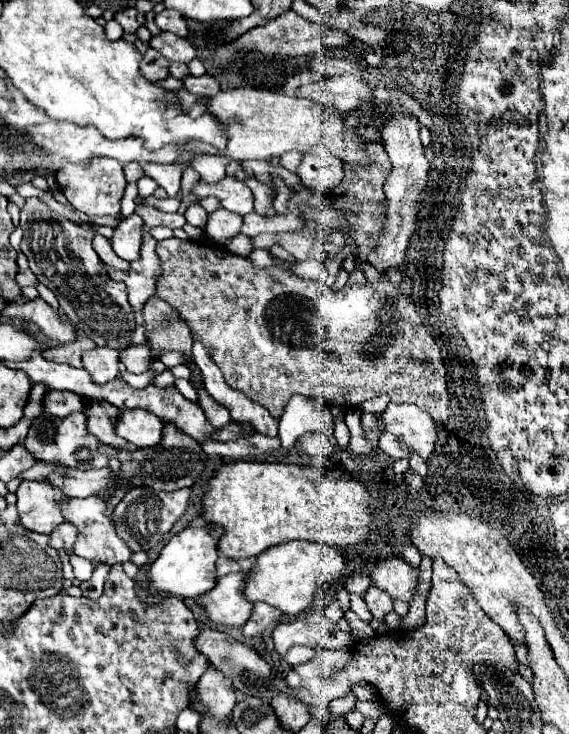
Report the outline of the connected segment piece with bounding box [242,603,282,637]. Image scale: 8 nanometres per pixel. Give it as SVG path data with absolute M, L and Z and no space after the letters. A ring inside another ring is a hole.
M254 603L254 609L252 609L252 615L250 619L246 621L246 625L242 627L242 633L244 637L254 637L254 635L260 635L270 623L274 623L282 613L274 607L270 607L268 603Z

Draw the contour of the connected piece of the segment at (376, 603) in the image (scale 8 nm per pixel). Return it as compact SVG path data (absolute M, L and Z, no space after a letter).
M374 585L368 587L362 599L366 601L366 607L372 613L372 617L378 621L384 621L384 617L392 611L392 599L384 591L378 591L378 587Z

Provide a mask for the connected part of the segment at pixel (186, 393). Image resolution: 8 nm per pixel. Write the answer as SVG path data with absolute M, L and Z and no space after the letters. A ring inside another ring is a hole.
M176 379L176 388L180 393L188 400L197 403L198 401L198 395L196 390L191 386L189 380L186 379Z

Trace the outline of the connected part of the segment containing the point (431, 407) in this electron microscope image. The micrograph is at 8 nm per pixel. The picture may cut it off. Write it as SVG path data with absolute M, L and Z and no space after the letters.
M166 239L158 243L158 257L160 257L160 267L162 273L156 277L156 297L172 305L180 319L188 323L192 337L198 337L200 343L208 347L208 353L212 361L220 367L226 383L238 391L242 391L246 397L250 397L254 403L264 405L274 419L280 419L284 413L286 403L290 401L292 395L304 395L312 399L324 399L328 405L344 407L344 405L362 405L366 399L372 399L376 395L386 393L392 403L414 403L420 409L428 407L428 413L432 419L444 419L444 413L450 409L462 409L462 405L482 405L482 397L476 397L476 379L466 379L466 373L444 355L444 343L442 339L436 339L426 331L426 305L418 303L418 299L410 299L400 295L398 287L392 283L368 283L362 287L344 287L338 293L320 287L312 279L300 279L296 275L284 273L278 267L268 267L268 269L256 269L254 265L248 263L246 257L234 255L226 251L226 247L204 247L202 243L196 241L180 241L180 239Z

